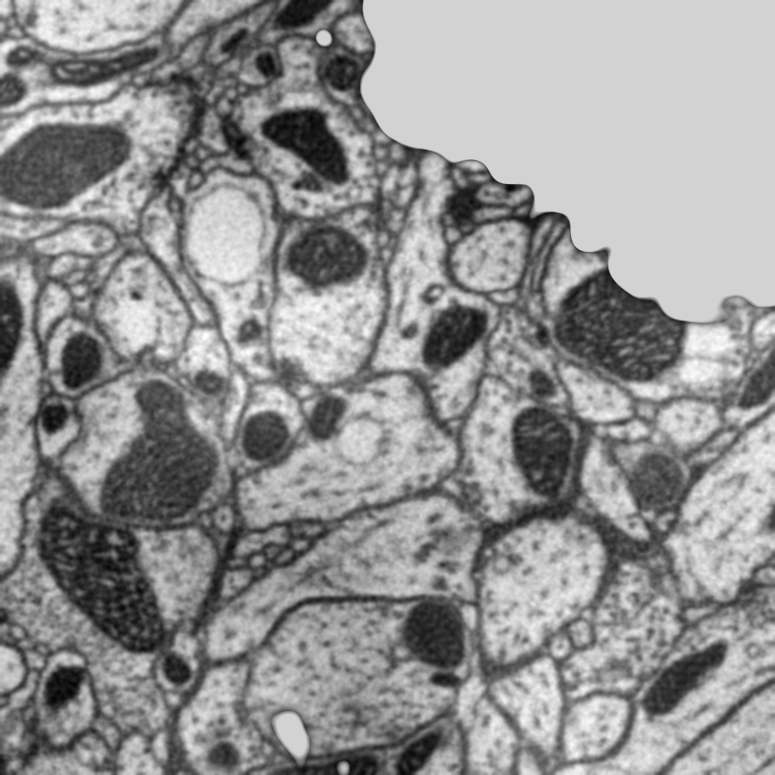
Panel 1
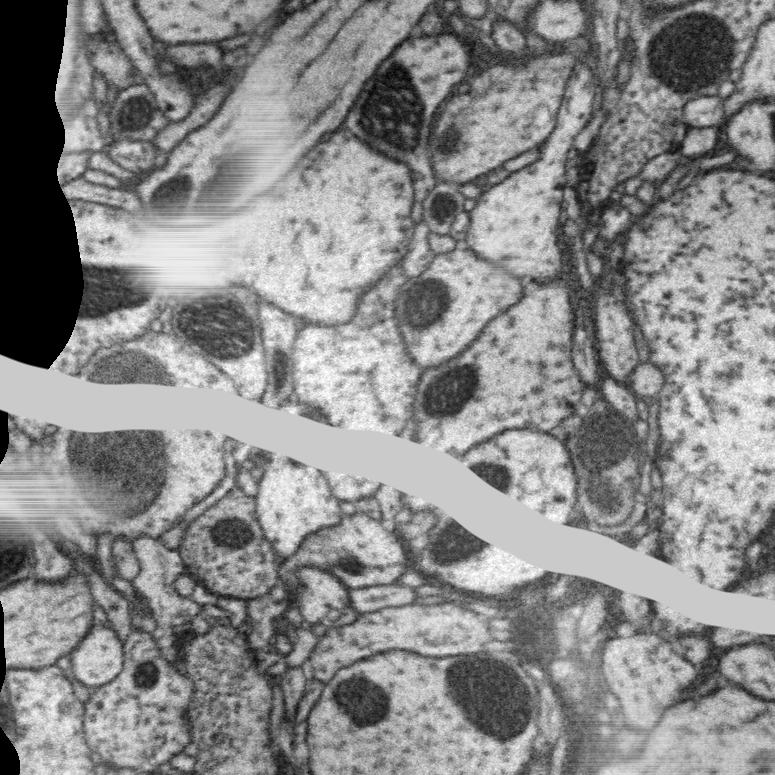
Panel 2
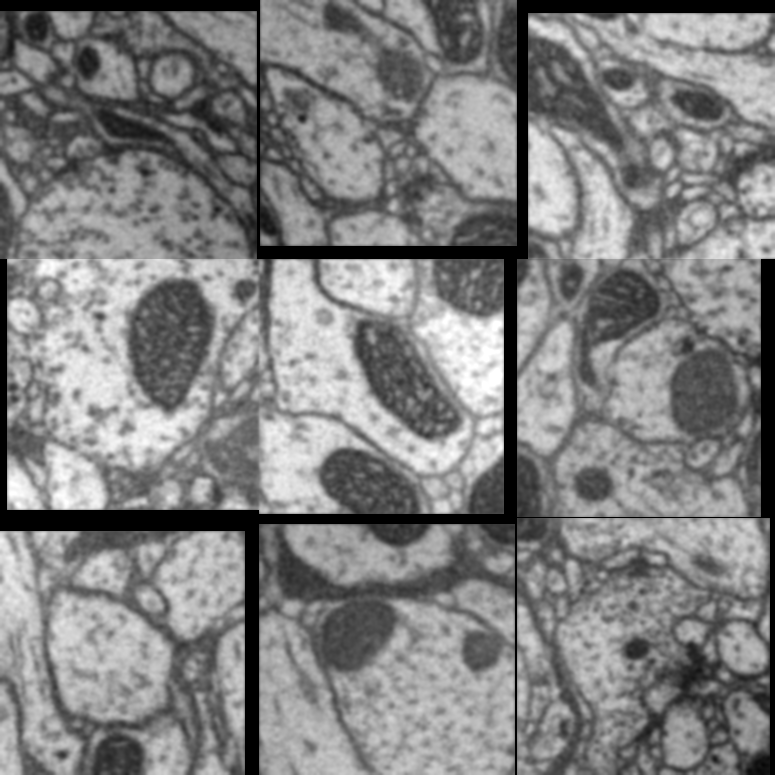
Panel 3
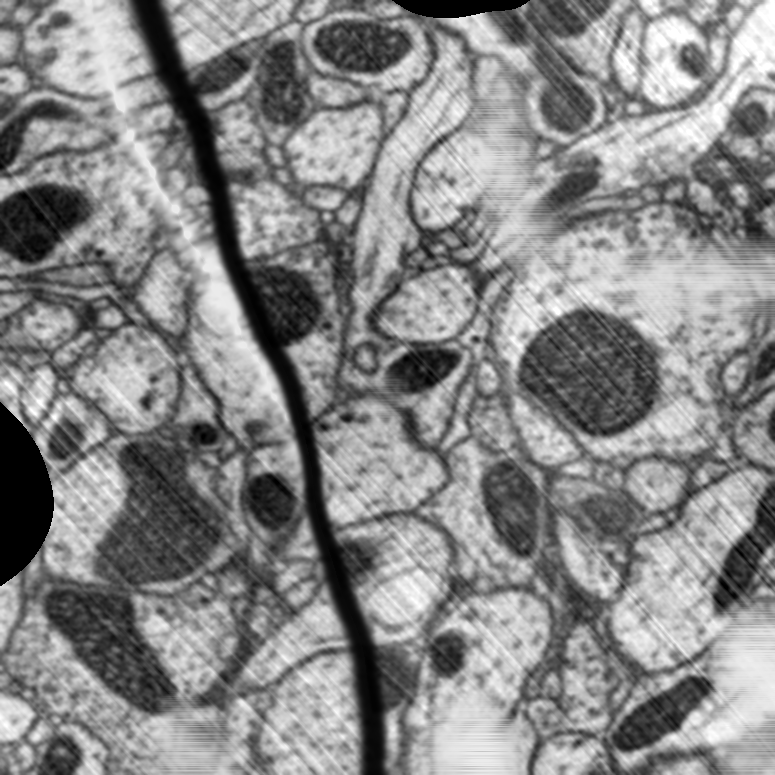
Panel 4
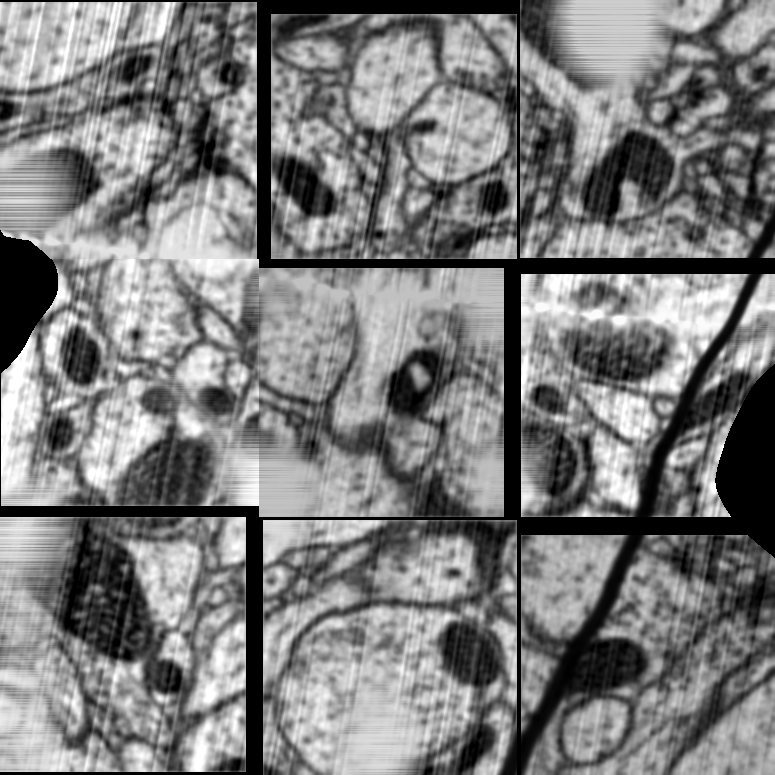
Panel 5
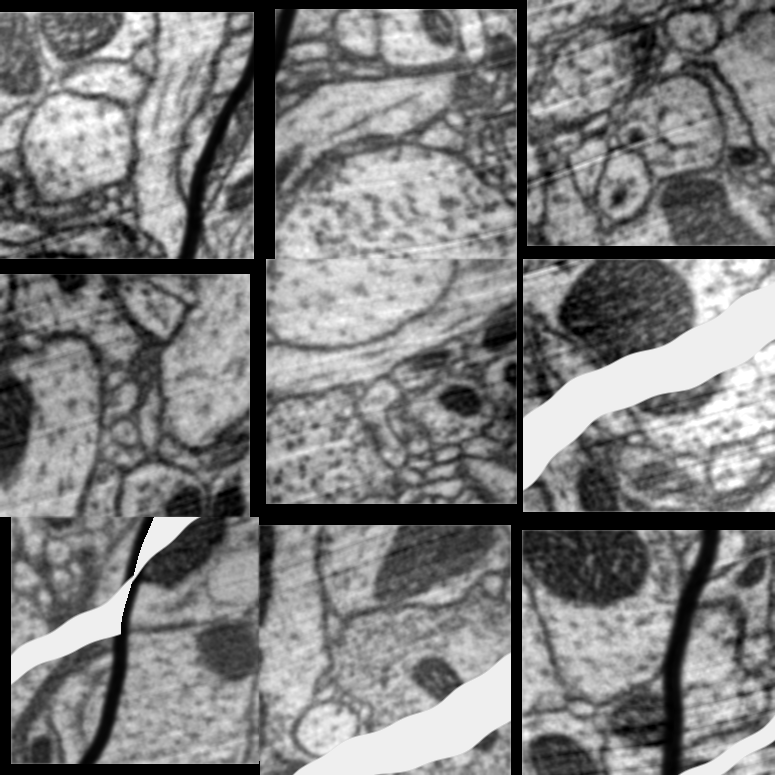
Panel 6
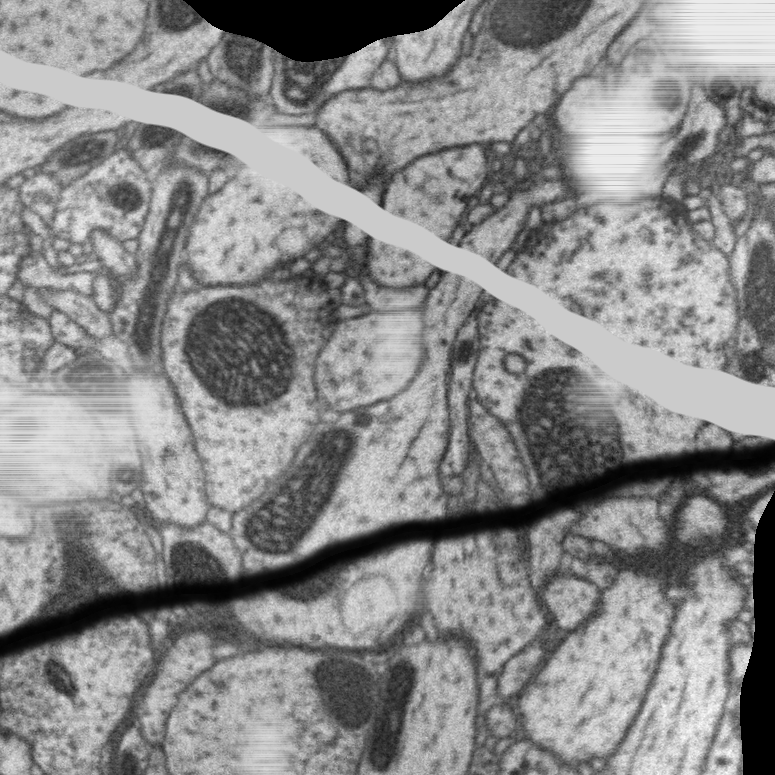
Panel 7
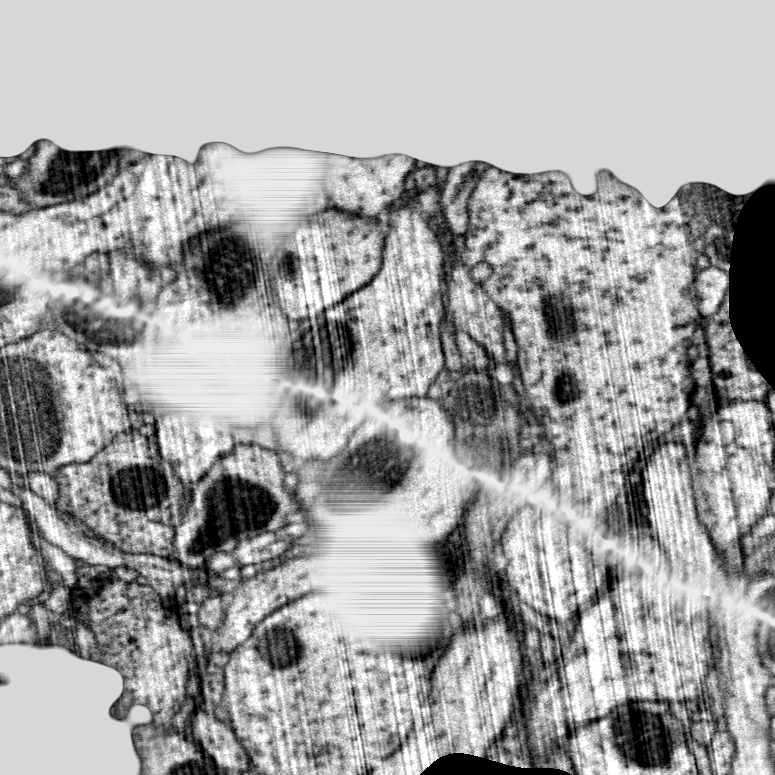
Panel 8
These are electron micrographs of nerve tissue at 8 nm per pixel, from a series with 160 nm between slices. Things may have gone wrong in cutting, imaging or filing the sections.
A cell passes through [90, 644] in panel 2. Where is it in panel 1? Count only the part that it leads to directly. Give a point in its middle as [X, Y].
[0, 669]

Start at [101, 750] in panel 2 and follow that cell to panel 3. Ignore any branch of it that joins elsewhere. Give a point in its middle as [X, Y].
[684, 737]

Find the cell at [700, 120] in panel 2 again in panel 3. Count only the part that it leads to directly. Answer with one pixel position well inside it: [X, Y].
[170, 76]

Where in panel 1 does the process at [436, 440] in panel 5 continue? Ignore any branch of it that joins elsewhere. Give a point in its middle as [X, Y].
[442, 341]

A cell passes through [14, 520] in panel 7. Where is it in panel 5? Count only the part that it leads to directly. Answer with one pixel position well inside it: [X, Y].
[75, 353]

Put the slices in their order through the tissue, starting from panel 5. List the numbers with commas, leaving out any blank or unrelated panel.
5, 1, 4, 6, 7, 3, 8, 2

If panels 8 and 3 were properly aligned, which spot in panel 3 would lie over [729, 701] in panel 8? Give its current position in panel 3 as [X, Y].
[20, 743]

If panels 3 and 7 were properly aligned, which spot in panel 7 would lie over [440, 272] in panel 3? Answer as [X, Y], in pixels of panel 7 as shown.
[277, 369]

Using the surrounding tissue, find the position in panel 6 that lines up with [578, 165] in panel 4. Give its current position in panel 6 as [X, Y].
[326, 111]

